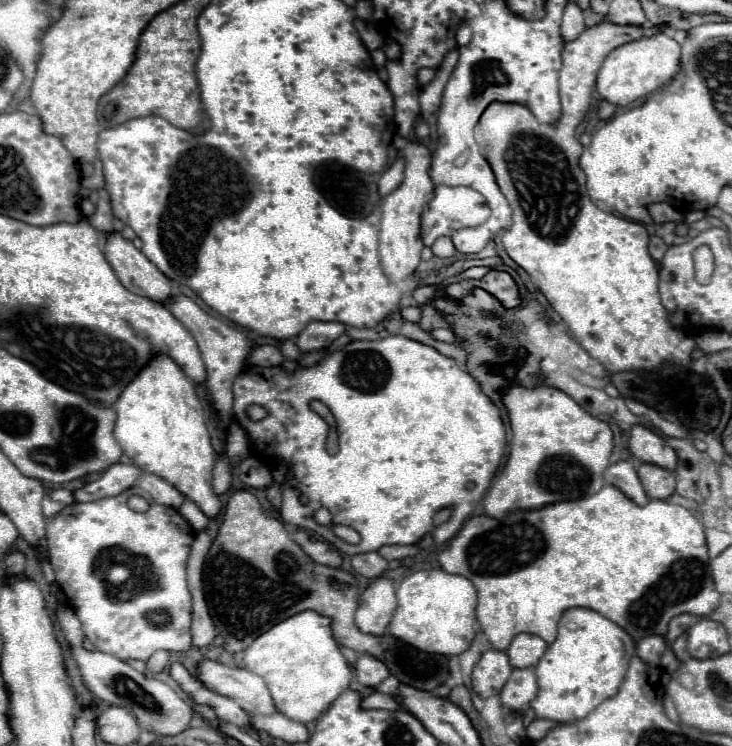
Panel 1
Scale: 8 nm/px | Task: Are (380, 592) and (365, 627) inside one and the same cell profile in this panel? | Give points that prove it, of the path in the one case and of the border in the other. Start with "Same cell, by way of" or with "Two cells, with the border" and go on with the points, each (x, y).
Same cell, by way of (378, 610)

